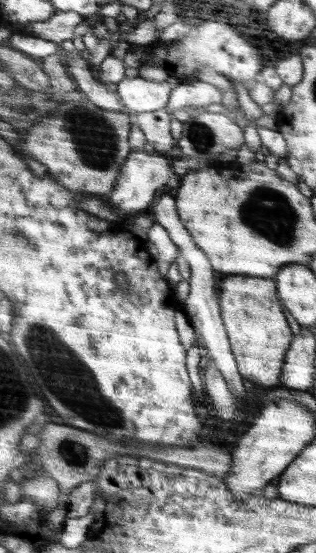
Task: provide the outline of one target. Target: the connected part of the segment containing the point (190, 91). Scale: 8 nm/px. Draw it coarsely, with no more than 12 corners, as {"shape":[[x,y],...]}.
{"shape":[[200,79],[174,89],[168,111],[223,104],[217,85]]}

